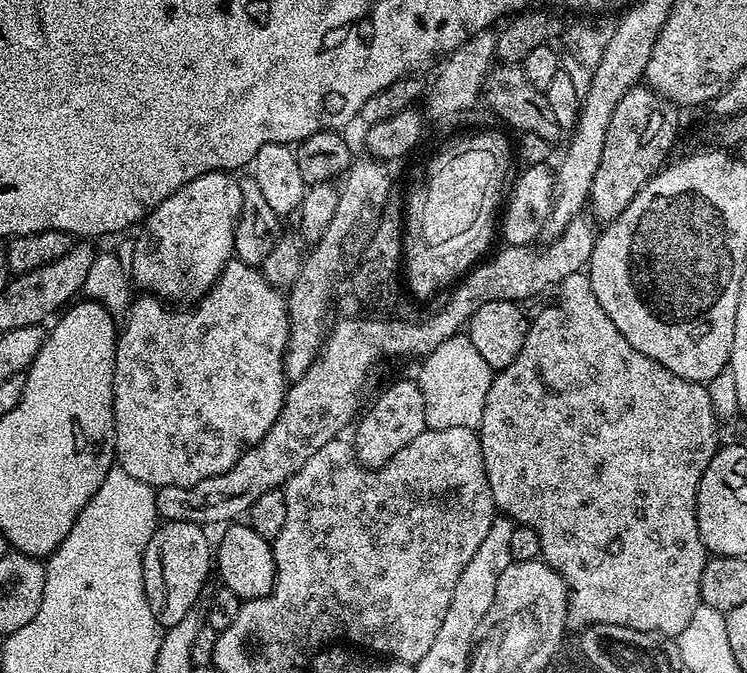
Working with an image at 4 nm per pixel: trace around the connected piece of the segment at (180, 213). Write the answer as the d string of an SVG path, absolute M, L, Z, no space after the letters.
M231 171L207 172L186 182L158 205L139 229L140 237L132 248L132 264L130 260L135 287L172 306L195 305L233 259L234 230L243 209L244 192Z

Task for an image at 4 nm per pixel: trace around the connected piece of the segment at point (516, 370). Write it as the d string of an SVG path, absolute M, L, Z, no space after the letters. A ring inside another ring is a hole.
M587 271L570 274L570 278L566 278L559 284L556 294L556 301L553 304L546 305L536 317L534 315L531 317L528 333L526 334L526 342L522 342L522 350L518 350L518 358L514 358L514 362L510 362L510 366L499 369L493 375L492 385L486 394L486 406L482 406L482 422L478 429L478 435L480 438L480 449L482 450L482 462L484 463L486 478L490 486L490 494L494 498L497 509L503 515L507 516L510 520L516 521L517 524L530 526L534 530L534 534L538 534L542 560L563 578L568 587L568 619L573 625L575 623L580 624L579 626L613 624L614 626L626 626L630 630L638 630L639 632L655 632L657 636L677 638L682 634L682 630L689 625L695 608L701 605L700 579L702 578L702 570L704 569L706 549L702 538L698 534L696 495L698 494L698 486L700 485L702 474L706 470L706 466L710 466L710 458L714 458L718 447L718 441L716 441L718 419L714 412L714 406L711 405L710 394L707 393L704 384L699 384L686 378L678 378L678 374L666 370L666 366L654 362L654 358L646 358L646 354L634 350L634 346L630 346L630 342L626 342L626 338L622 338L622 334L618 334L618 326L614 326L614 322L610 322L610 314L606 314L606 310L602 310L598 298L594 298L594 290L590 286L590 278Z

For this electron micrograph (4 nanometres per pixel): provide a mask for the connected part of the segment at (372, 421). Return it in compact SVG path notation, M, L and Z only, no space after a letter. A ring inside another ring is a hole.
M396 380L376 401L372 404L372 409L368 413L365 411L359 417L356 428L356 459L365 468L381 468L402 450L402 446L410 446L418 434L426 431L424 423L424 399L419 383L412 380Z

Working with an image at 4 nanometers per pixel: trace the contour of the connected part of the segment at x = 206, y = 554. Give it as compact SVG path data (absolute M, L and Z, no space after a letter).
M164 522L157 527L155 534L144 551L144 589L161 629L168 629L182 618L191 608L197 607L200 595L204 592L204 583L208 580L208 571L214 568L214 548L208 545L208 536L203 527L190 522Z

